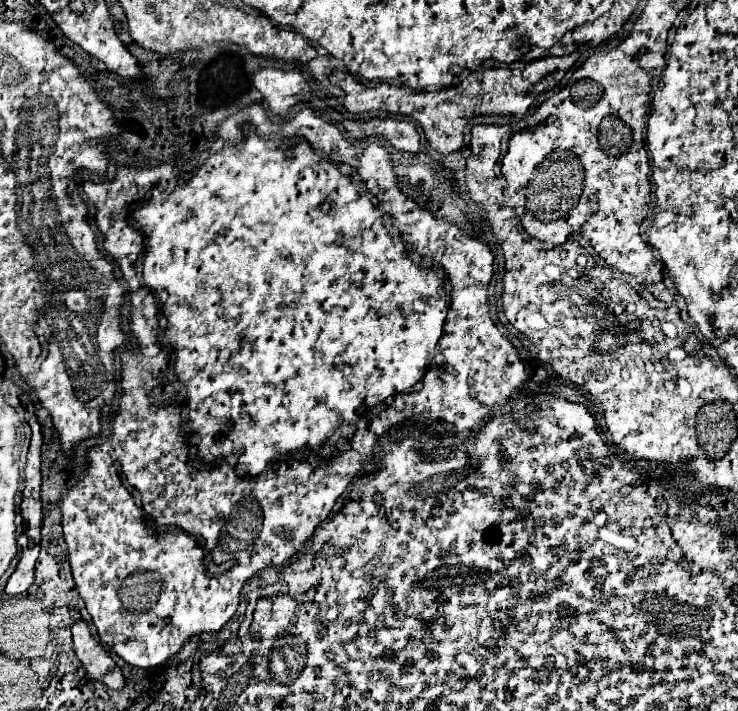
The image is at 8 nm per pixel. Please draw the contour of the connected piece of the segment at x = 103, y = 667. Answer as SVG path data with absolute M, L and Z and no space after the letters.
M77 620L71 626L73 634L73 648L81 664L85 666L89 678L103 682L105 686L119 690L123 688L123 674L121 668L113 662L113 658L107 654L107 650L91 636L87 622Z

